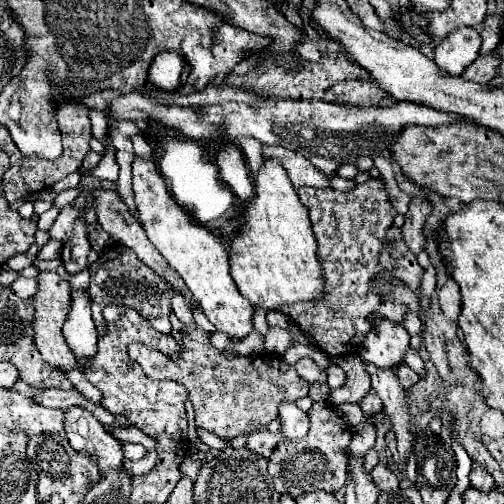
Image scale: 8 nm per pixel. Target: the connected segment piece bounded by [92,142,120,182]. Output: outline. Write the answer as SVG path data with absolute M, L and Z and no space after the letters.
M108 142L104 158L102 158L100 164L92 170L92 174L94 174L94 176L100 176L100 178L108 178L108 180L112 182L117 182L118 172L120 172L120 166L118 166L116 160L114 160L114 148L112 148L110 142Z

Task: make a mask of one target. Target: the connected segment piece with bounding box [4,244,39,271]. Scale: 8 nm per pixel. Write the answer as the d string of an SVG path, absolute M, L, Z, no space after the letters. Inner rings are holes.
M33 244L26 254L13 256L6 262L4 268L6 270L20 271L23 268L30 266L32 264L32 260L34 260L37 252L39 251L37 246L38 244Z

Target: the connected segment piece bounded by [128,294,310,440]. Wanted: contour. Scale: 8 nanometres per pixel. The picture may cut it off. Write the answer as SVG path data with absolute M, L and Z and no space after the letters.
M180 294L172 296L174 314L186 314L182 324L186 332L182 332L184 352L178 360L166 358L162 352L147 348L140 343L132 343L128 347L129 356L138 362L146 376L156 380L176 380L180 382L192 400L194 406L194 422L196 426L220 436L222 440L232 440L250 430L256 422L260 426L268 426L278 416L280 402L294 402L308 394L308 382L296 374L292 366L288 366L282 356L240 356L228 358L220 350L210 344L210 334L194 324L192 310L184 302Z

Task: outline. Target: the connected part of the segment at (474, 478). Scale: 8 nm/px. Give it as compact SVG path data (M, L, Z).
M476 462L472 464L470 482L472 482L472 488L476 488L476 490L482 490L482 492L494 490L494 480L492 480L492 476L490 476L480 464L476 464Z

